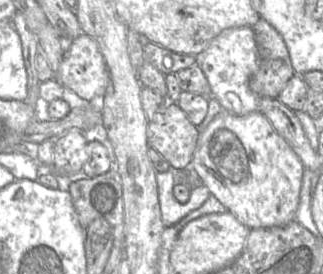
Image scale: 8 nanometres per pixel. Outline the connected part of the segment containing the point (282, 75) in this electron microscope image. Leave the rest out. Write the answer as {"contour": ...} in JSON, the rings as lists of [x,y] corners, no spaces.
{"contour":[[[260,18],[252,27],[258,51],[258,68],[249,80],[250,89],[260,97],[278,98],[295,75],[286,44],[278,31]]]}

